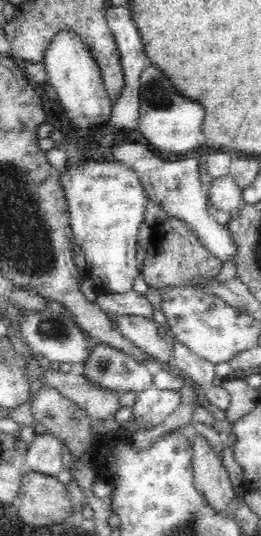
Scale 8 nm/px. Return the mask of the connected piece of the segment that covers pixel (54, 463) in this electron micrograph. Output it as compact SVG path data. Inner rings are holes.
M52 433L37 434L24 457L33 472L56 477L63 470L63 445Z

